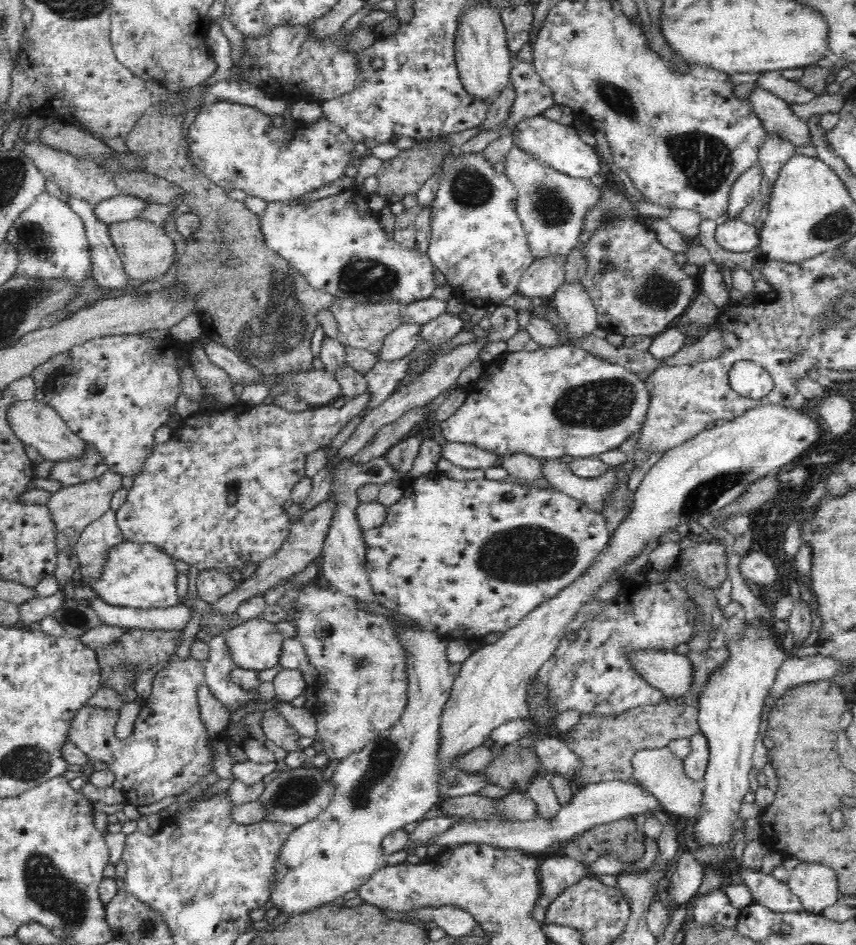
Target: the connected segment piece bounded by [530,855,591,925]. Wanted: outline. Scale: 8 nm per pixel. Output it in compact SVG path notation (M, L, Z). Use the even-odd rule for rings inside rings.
M562 855L544 860L539 866L541 893L535 900L530 917L544 925L552 902L585 877L589 877L590 867Z

